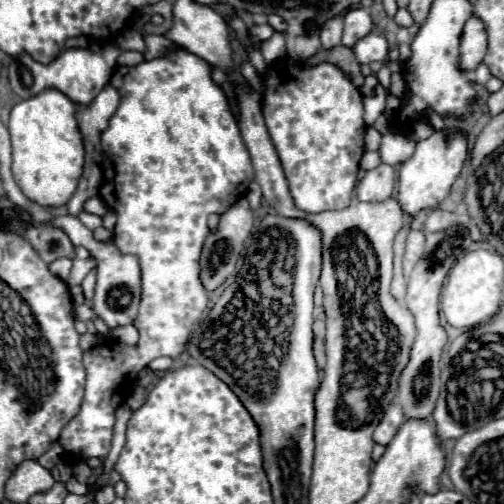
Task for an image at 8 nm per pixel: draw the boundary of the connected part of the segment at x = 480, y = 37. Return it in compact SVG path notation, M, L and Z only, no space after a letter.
M472 16L460 36L460 68L462 70L474 70L486 54L488 48L488 36L486 28L480 18Z

